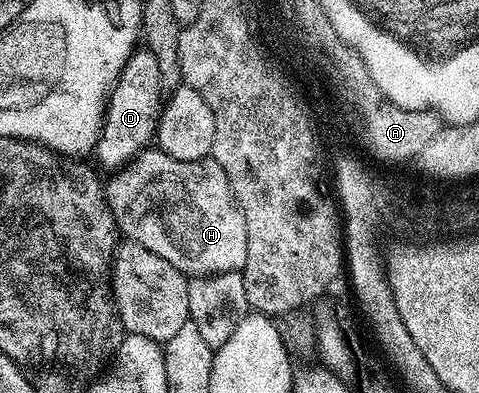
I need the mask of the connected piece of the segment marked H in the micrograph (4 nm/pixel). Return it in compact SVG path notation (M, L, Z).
M153 146L141 152L121 168L116 169L110 176L113 177L105 184L105 197L122 237L133 240L139 246L151 250L151 254L159 254L159 258L171 262L171 266L175 266L175 270L179 270L187 278L221 277L225 273L241 272L244 269L247 262L247 222L243 222L243 214L233 197L231 182L227 182L227 174L223 174L223 166L219 166L219 162L215 162L212 158L204 160L171 158L166 152L161 151L160 147Z

